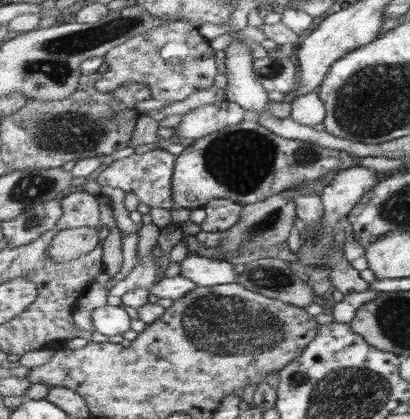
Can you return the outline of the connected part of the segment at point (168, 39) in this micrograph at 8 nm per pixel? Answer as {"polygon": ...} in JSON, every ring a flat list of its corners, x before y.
{"polygon":[[185,20,170,21,144,31,105,55,103,59,110,69,96,83,97,89,113,91,128,81,136,81,146,85,152,97,159,101,172,103,186,100,193,93,210,88,219,75,215,49,209,42,194,24]]}

